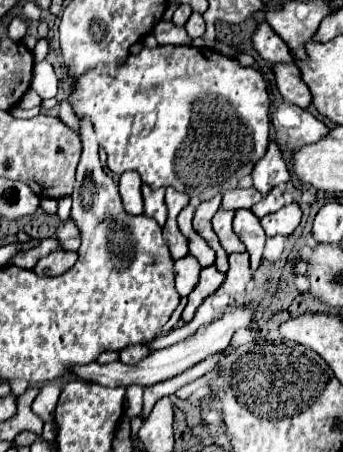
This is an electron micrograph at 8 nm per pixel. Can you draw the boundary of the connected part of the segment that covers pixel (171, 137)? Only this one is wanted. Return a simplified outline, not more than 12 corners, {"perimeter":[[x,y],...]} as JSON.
{"perimeter":[[145,47],[79,79],[113,173],[201,201],[269,143],[261,71]]}

